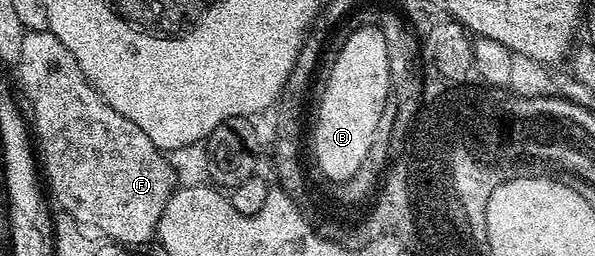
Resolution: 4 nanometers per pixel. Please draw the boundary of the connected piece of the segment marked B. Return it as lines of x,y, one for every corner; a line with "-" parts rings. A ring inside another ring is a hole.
366,25
354,30
340,48
335,49
336,61
328,72
328,85
320,96
320,105
316,108
316,129
312,132
312,152
316,155
316,164
320,172
331,182
341,182
356,174
366,154
374,142
382,110
390,101
392,78
390,56
386,50
383,32
374,25

